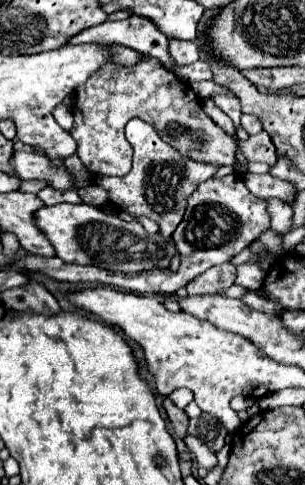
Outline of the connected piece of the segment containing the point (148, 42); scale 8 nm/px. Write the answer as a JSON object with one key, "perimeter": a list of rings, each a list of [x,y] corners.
{"perimeter":[[[129,16],[119,22],[103,22],[85,32],[79,32],[77,36],[73,36],[73,40],[69,40],[69,44],[83,42],[129,46],[141,54],[157,58],[167,70],[177,66],[169,54],[169,38],[153,20],[145,16]]]}

